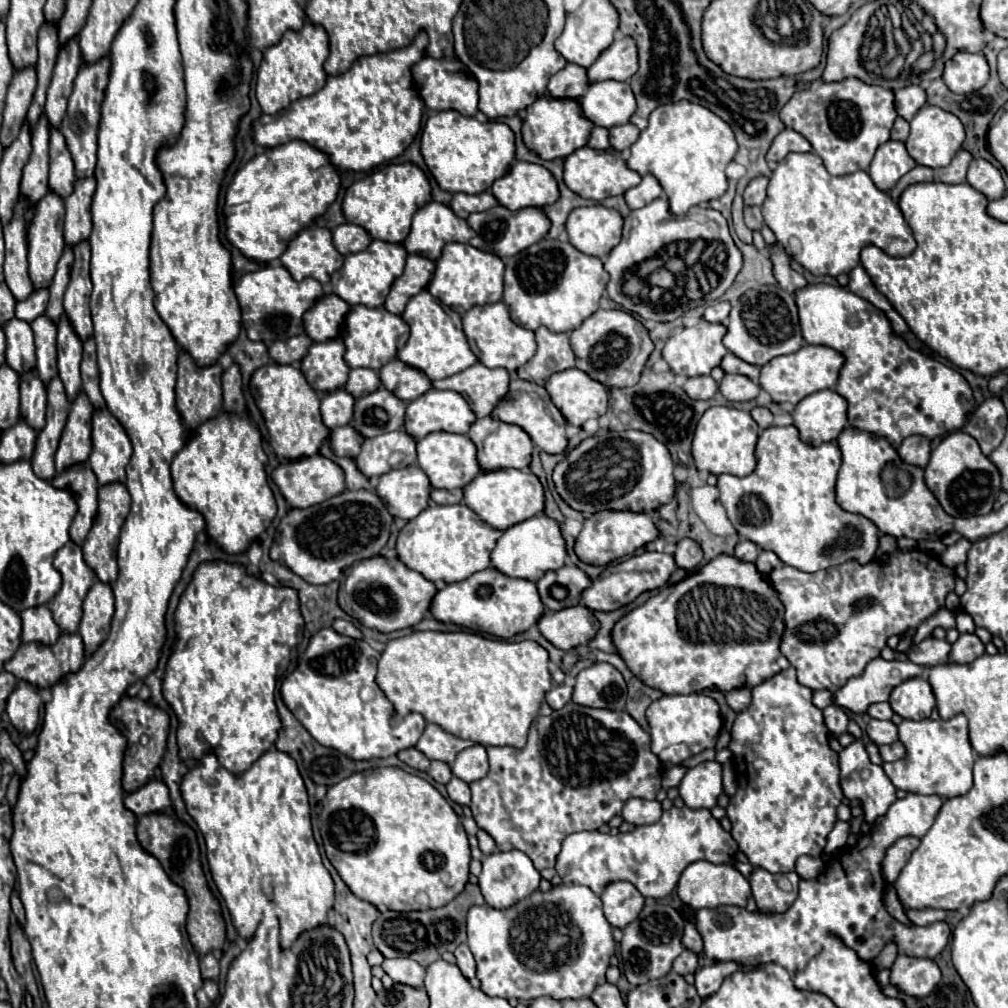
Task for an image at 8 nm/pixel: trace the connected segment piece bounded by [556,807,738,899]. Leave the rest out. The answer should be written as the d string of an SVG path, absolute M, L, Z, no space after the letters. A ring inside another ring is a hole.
M672 807L662 813L658 823L652 825L640 825L630 833L618 833L618 835L604 835L600 831L582 831L572 833L564 839L562 851L556 861L556 871L562 877L564 883L580 883L590 887L596 895L604 891L604 887L612 881L630 881L636 885L636 889L644 897L666 897L670 891L676 889L680 873L694 861L708 859L712 863L732 863L734 855L738 851L738 843L734 837L722 829L720 821L712 817L708 809L688 809L688 807Z

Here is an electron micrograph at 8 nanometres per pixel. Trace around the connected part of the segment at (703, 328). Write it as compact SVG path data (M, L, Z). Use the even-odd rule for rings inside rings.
M700 321L696 327L680 327L676 329L666 345L664 345L664 359L670 365L674 375L684 375L684 377L698 377L698 375L710 375L714 367L720 365L722 357L728 353L728 349L722 345L722 337L726 335L726 327L720 323L708 323Z

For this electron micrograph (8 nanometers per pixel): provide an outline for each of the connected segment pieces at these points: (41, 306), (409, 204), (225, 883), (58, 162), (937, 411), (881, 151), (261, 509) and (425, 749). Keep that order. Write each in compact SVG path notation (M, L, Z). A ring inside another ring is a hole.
M48 289L34 291L26 301L16 303L16 317L26 323L32 323L34 319L38 319L38 315L46 311L46 305L48 305Z
M390 163L346 189L342 213L348 223L364 227L372 239L402 243L410 233L410 219L414 211L426 203L430 203L430 183L422 169L412 163Z
M270 749L258 759L258 767L250 767L240 777L234 777L230 771L220 767L216 755L206 753L184 775L182 797L186 803L186 811L204 835L208 867L222 899L226 901L238 937L242 937L244 941L250 941L254 937L254 931L264 917L262 911L266 909L268 901L274 903L278 911L282 949L290 949L294 939L298 939L302 931L310 931L328 923L328 911L334 905L334 881L322 865L322 857L318 853L318 845L314 841L310 825L308 793L296 767L296 761L290 755ZM264 875L272 877L272 895L266 895L262 891L260 879Z
M58 129L50 131L50 177L48 177L48 189L62 199L68 197L74 189L76 173L74 163L70 159L70 151L66 147L66 141Z
M820 283L796 291L796 305L804 341L810 345L832 347L844 355L844 365L838 373L834 391L848 403L848 425L876 437L884 437L894 449L898 449L902 439L910 435L922 435L926 439L944 437L948 433L960 431L968 423L974 411L974 395L968 381L956 369L924 355L922 351L912 349L898 333L894 333L886 313L872 307L870 301L854 295L846 287Z
M886 141L878 147L868 167L868 175L880 191L890 191L898 183L898 179L906 175L914 165L916 163L908 155L902 141Z
M220 413L202 423L172 461L172 481L178 499L204 515L206 533L230 555L244 553L270 527L276 501L268 487L262 439L246 415Z
M428 723L422 737L418 739L418 743L414 747L418 751L422 751L430 761L436 759L436 761L444 761L444 763L450 765L454 761L454 757L470 745L474 745L474 743L466 741L466 739L460 739L456 735L450 735L434 723Z

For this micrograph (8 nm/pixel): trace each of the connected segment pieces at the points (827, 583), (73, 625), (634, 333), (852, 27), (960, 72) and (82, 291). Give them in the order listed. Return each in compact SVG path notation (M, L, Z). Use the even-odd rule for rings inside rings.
M890 535L880 537L880 547L876 559L868 565L858 565L856 561L848 561L838 567L830 567L818 573L804 573L788 565L778 565L770 575L768 581L778 591L778 599L784 605L784 623L786 631L782 635L780 651L790 661L792 667L798 671L798 683L818 691L828 689L836 691L842 687L850 677L856 677L864 671L870 659L880 657L880 651L886 647L890 635L902 635L910 627L918 627L924 619L944 607L946 595L954 589L954 569L944 567L936 557L930 557L924 551L898 551L896 539ZM882 553L890 553L888 565L882 565L878 557Z
M68 541L54 557L54 567L62 575L62 589L48 603L60 631L78 631L82 619L82 601L96 583L94 571L84 563L82 549Z
M598 309L578 329L570 333L570 345L576 355L576 367L604 387L632 387L638 383L654 345L638 319L622 309Z
M874 3L860 7L846 25L836 29L828 39L826 67L822 71L822 81L842 81L856 77L868 85L876 85L876 75L868 73L860 63L860 45L868 29L868 19L874 13Z
M958 51L952 59L946 61L942 73L944 83L954 93L974 93L978 87L984 87L990 77L990 67L982 53Z
M82 241L74 247L74 265L68 289L64 293L64 313L70 319L70 325L74 333L80 337L80 341L86 341L92 337L92 319L90 319L90 245L88 241Z

